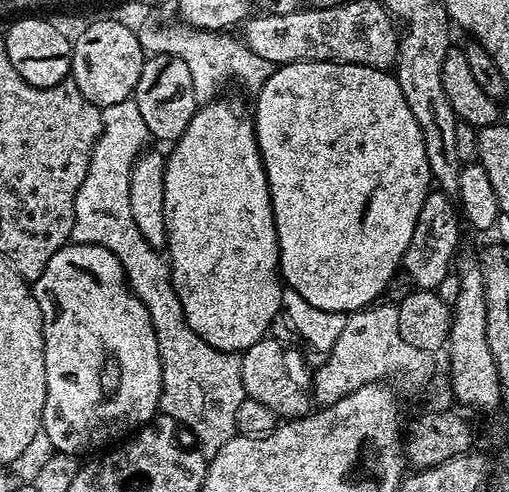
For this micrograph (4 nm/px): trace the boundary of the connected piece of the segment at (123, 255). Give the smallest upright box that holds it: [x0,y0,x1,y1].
[71,97,230,456]

